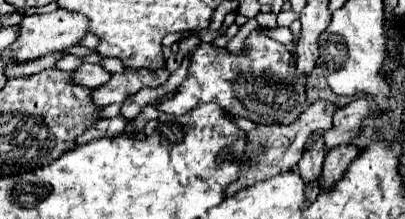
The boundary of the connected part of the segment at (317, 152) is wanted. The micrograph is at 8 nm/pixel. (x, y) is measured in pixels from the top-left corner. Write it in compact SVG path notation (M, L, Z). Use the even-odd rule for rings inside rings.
M316 135L316 139L304 149L302 159L298 161L298 167L300 167L298 171L300 171L300 175L310 183L310 187L308 187L308 201L314 201L316 195L320 193L318 177L320 177L320 173L322 173L324 157L326 157L324 137L322 137L322 135Z

